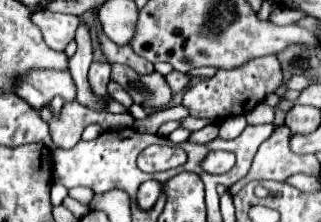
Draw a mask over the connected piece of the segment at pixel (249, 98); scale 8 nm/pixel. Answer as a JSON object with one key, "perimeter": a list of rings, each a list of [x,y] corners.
{"perimeter":[[[266,55],[266,57],[256,57],[256,59],[248,61],[248,65],[242,65],[240,69],[218,71],[210,79],[196,81],[194,85],[186,87],[184,97],[182,97],[182,105],[190,111],[192,117],[210,119],[210,121],[224,121],[228,117],[246,115],[258,103],[262,103],[266,95],[276,93],[282,85],[284,85],[284,75],[282,75],[282,69],[280,69],[276,55]]]}

